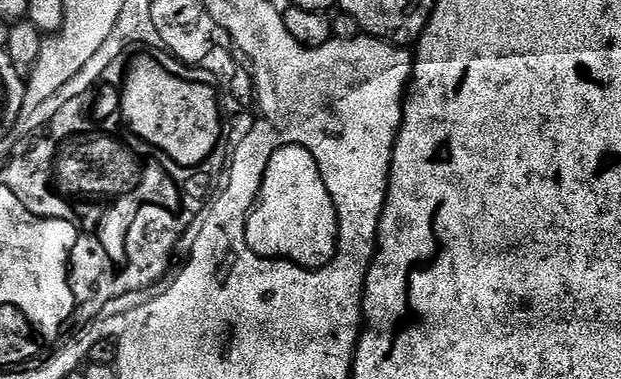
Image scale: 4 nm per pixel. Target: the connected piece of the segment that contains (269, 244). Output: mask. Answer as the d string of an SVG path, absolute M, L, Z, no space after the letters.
M287 145L271 156L244 234L247 246L255 254L289 261L302 269L321 269L336 257L339 237L337 208L322 182L312 152L301 145Z

